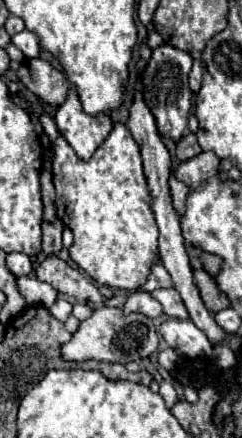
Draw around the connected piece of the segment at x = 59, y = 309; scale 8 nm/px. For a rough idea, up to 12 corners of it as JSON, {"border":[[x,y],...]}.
{"border":[[57,298],[49,306],[57,320],[65,322],[71,316],[73,304],[65,298]]}

